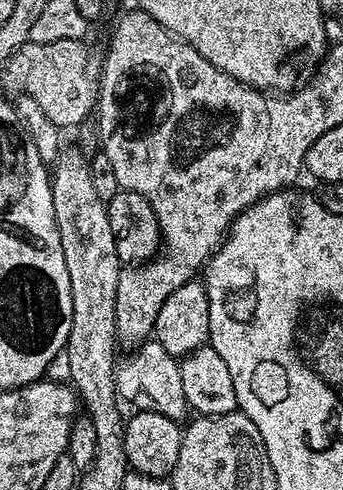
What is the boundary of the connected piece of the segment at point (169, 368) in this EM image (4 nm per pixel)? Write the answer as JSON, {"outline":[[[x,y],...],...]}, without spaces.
{"outline":[[[146,341],[130,351],[133,351],[130,355],[122,354],[113,368],[118,396],[124,402],[126,399],[127,402],[134,403],[132,406],[136,410],[154,411],[163,413],[163,417],[184,420],[185,411],[190,410],[190,405],[187,397],[183,397],[183,377],[178,356],[167,353],[167,349],[155,341]]]}

